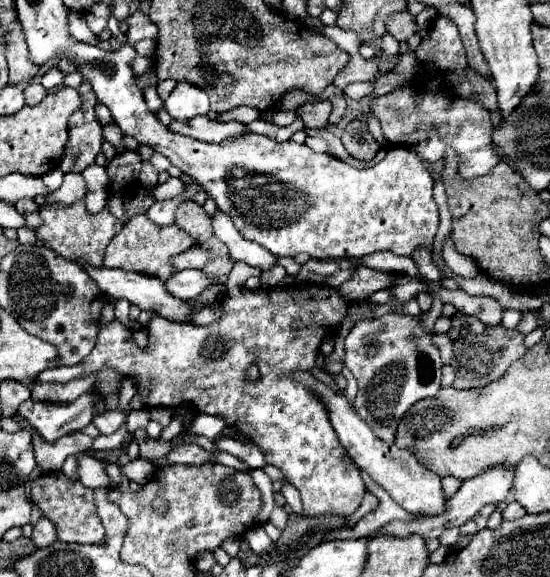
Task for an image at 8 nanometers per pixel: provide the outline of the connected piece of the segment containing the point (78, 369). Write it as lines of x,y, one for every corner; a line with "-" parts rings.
78,363
73,366
61,366
58,368
50,368
44,370
40,375
38,375
37,382
59,382
67,383
70,380
78,378
83,374
83,369
81,364

